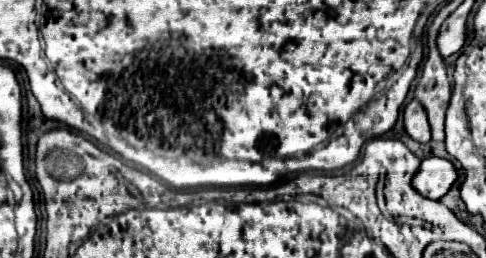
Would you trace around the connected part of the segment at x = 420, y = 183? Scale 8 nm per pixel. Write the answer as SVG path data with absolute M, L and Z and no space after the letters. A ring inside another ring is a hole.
M426 158L422 160L418 172L412 178L412 186L426 198L440 200L454 180L458 178L458 172L450 160L444 158Z

